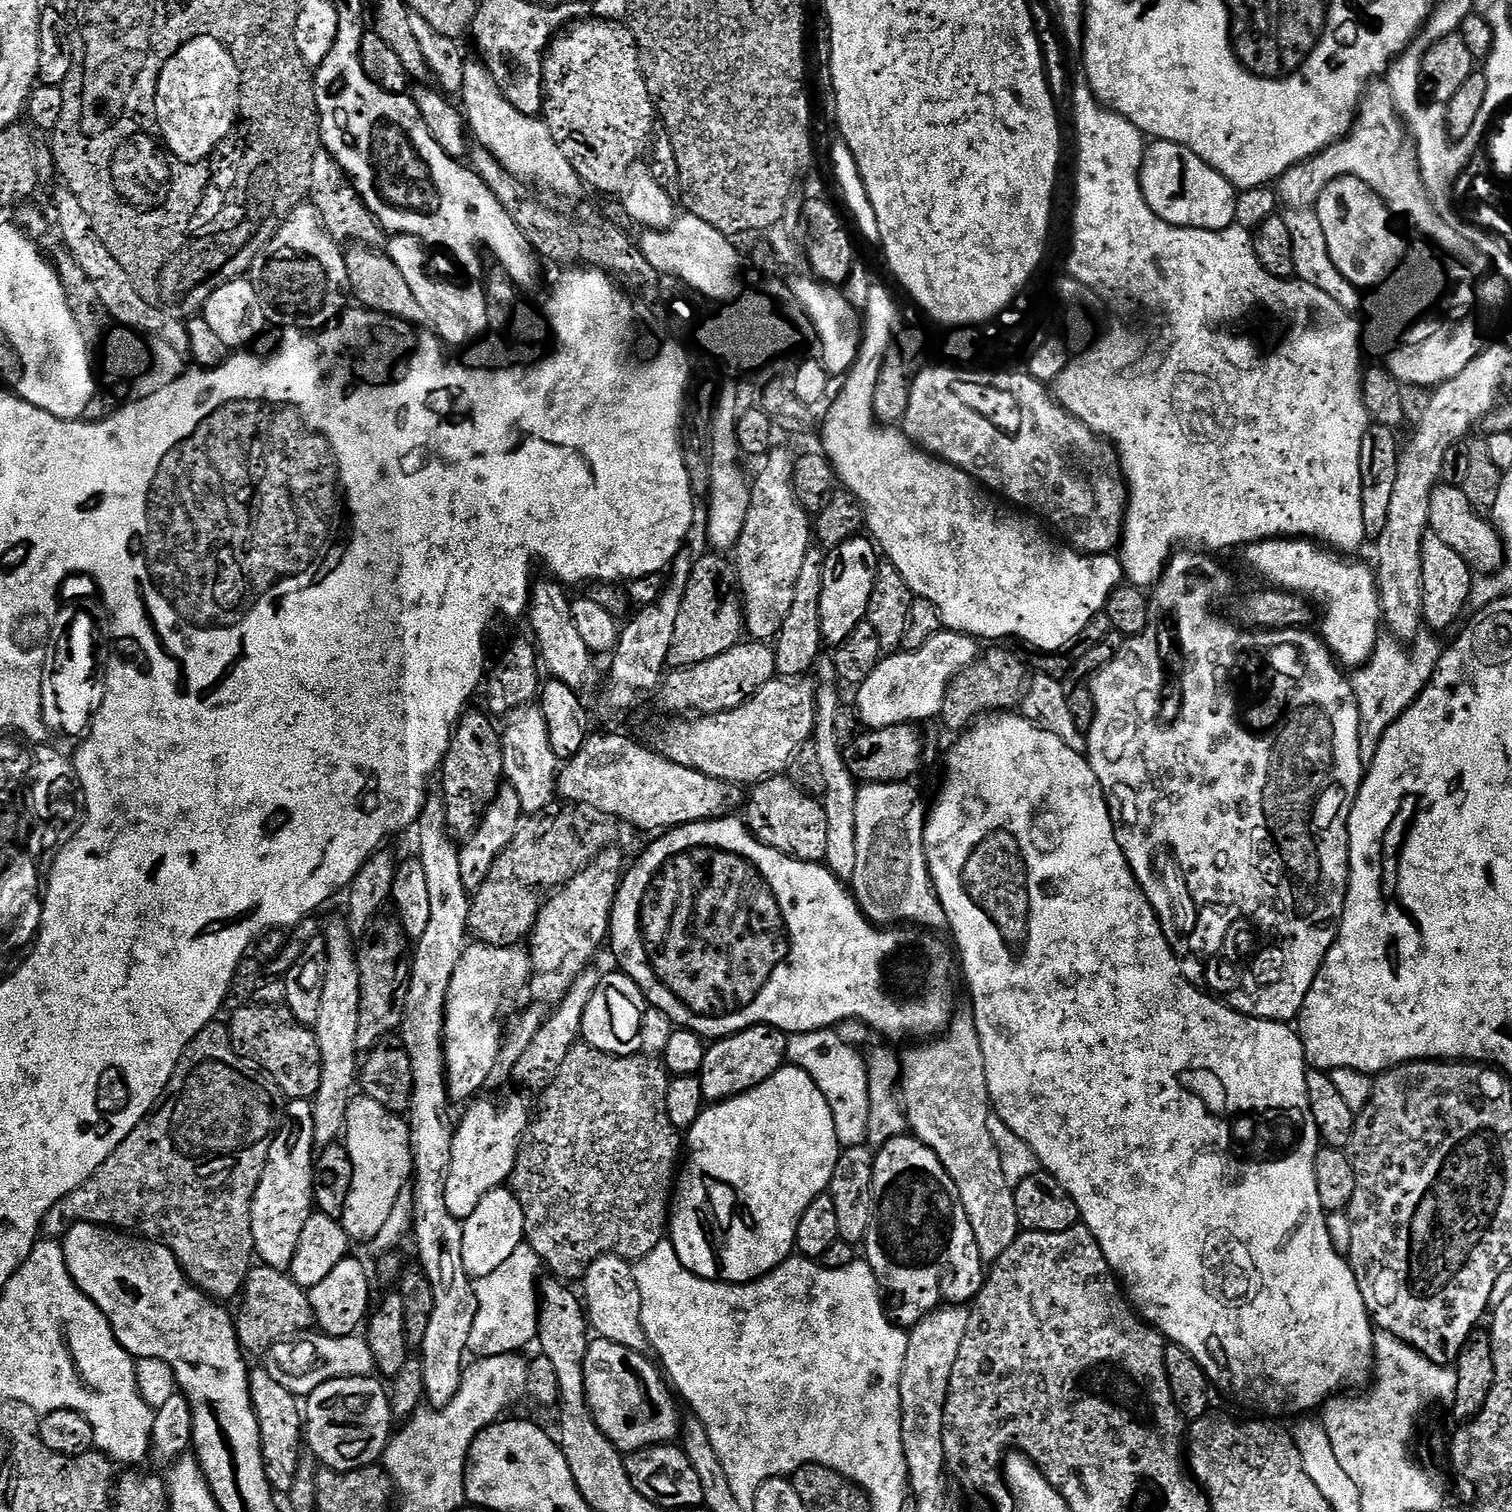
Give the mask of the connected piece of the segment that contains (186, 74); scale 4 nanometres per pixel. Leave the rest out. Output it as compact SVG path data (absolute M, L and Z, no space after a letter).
M194 37L192 41L180 45L178 52L163 64L158 74L160 77L156 80L156 120L160 123L161 134L164 135L164 138L162 137L163 147L177 160L181 160L183 164L200 164L207 161L212 153L220 147L220 143L233 135L238 124L238 117L240 116L240 71L234 58L225 50L222 42L215 41L214 38L210 37Z

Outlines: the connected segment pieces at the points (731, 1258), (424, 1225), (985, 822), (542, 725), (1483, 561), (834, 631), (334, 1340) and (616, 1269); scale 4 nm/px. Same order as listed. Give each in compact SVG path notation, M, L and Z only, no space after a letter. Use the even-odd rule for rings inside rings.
M785 1066L778 1069L770 1078L766 1078L766 1082L762 1082L757 1088L751 1088L749 1092L744 1092L740 1096L735 1096L729 1100L721 1100L719 1102L712 1102L705 1107L701 1112L698 1122L694 1122L692 1128L687 1129L686 1132L686 1160L688 1156L688 1165L683 1165L682 1171L679 1173L678 1179L674 1184L674 1199L670 1204L670 1239L674 1250L678 1254L678 1258L682 1262L682 1266L686 1266L686 1270L690 1270L694 1275L702 1277L703 1280L718 1280L725 1284L751 1284L754 1280L761 1280L763 1276L768 1275L769 1272L774 1271L784 1260L793 1255L796 1246L796 1235L798 1234L798 1222L802 1222L802 1214L806 1214L806 1210L810 1206L810 1202L814 1202L814 1198L825 1195L831 1189L832 1175L834 1174L834 1166L838 1166L838 1158L840 1157L842 1147L835 1133L834 1115L831 1114L830 1106L824 1097L822 1090L814 1082L814 1078L810 1076L802 1067L799 1066Z
M429 795L418 821L420 828L420 865L426 870L426 891L430 893L430 922L426 925L426 934L415 941L414 951L410 956L408 974L408 993L406 994L406 1010L402 1033L402 1046L408 1051L410 1066L414 1070L414 1086L412 1087L412 1106L407 1117L410 1130L410 1146L412 1147L412 1170L414 1187L412 1201L412 1232L416 1236L416 1252L418 1263L423 1268L426 1278L430 1278L430 1286L434 1289L434 1318L430 1318L430 1326L426 1330L426 1338L418 1346L418 1359L422 1362L422 1378L426 1378L424 1395L427 1403L435 1409L444 1408L456 1394L462 1382L466 1359L469 1355L467 1343L470 1330L474 1327L474 1317L478 1314L478 1298L473 1281L466 1274L466 1266L462 1266L462 1234L464 1225L454 1214L450 1214L446 1206L446 1178L452 1161L452 1133L454 1116L448 1113L450 1097L448 1094L448 1074L444 1063L444 1016L446 998L450 990L450 978L454 978L454 969L458 967L458 958L462 958L466 945L470 940L468 931L468 915L472 909L470 893L462 886L460 873L460 848L457 841L450 835L446 806L443 795Z
M989 714L989 715L987 715L987 716L981 716L981 717L980 717L980 719L979 719L979 720L977 720L977 721L976 721L976 723L975 723L975 724L973 724L973 725L972 725L972 727L971 727L971 728L969 728L969 729L967 729L967 731L965 731L965 732L964 732L964 733L963 733L963 735L961 735L961 736L960 736L960 737L959 737L959 739L957 739L957 740L960 740L960 741L958 741L958 742L957 742L957 744L956 744L956 745L954 745L954 746L953 746L953 748L952 748L952 753L950 753L950 754L949 754L949 756L948 756L948 777L946 777L946 778L945 778L945 780L944 780L944 789L942 789L942 790L941 790L941 792L940 792L940 797L938 797L938 798L937 798L937 800L936 800L936 805L934 805L934 806L933 806L933 808L932 808L932 805L931 805L931 808L930 808L930 811L929 811L929 812L928 812L928 813L927 813L927 816L926 816L926 819L925 819L925 821L924 821L924 849L925 849L925 850L926 850L926 858L927 858L927 859L928 859L928 873L930 873L930 874L931 874L931 875L932 875L932 881L933 881L933 882L934 882L934 886L935 886L935 887L936 887L936 893L937 893L937 894L938 894L938 898L939 898L939 899L940 899L940 901L941 901L941 902L942 902L942 906L943 906L943 907L944 907L944 909L945 909L945 910L946 910L946 918L947 918L947 919L948 919L948 928L949 928L949 929L950 929L950 932L953 932L953 934L954 934L954 935L956 935L956 940L955 940L955 939L954 939L954 948L955 948L955 951L956 951L956 952L957 952L957 953L958 953L958 964L959 964L959 967L960 967L960 968L961 968L961 969L962 969L962 980L963 980L963 983L964 983L964 980L965 980L965 982L966 982L966 983L968 983L968 992L969 992L969 994L970 994L970 995L972 995L972 1005L970 1005L970 1011L971 1011L971 1013L972 1013L972 1017L973 1017L973 1018L974 1018L974 1022L975 1022L975 1023L976 1023L976 1029L977 1029L977 1030L978 1030L978 1038L979 1038L979 1039L980 1039L980 1045L981 1045L981 1046L982 1046L982 1054L983 1054L983 1055L984 1055L984 1057L985 1057L985 1058L986 1058L986 1078L987 1078L987 1079L988 1079L988 1094L989 1094L989 1097L990 1097L990 1104L991 1104L991 1107L992 1107L992 1108L993 1108L993 1109L994 1109L994 1112L995 1112L995 1115L998 1115L998 1116L1000 1116L1000 1117L1001 1117L1001 1118L1002 1118L1002 1122L1006 1122L1006 1126L1010 1126L1010 1130L1014 1130L1014 1134L1018 1134L1018 1138L1022 1138L1022 1142L1026 1142L1026 1146L1030 1146L1030 1150L1034 1150L1034 1154L1035 1154L1035 1155L1036 1155L1036 1156L1037 1156L1037 1157L1038 1157L1038 1159L1039 1159L1039 1160L1040 1160L1040 1167L1041 1167L1041 1169L1043 1169L1043 1171L1046 1171L1046 1172L1049 1172L1049 1174L1050 1174L1050 1175L1051 1175L1051 1176L1053 1176L1053 1177L1054 1177L1054 1178L1058 1178L1058 1182L1062 1182L1062 1186L1063 1186L1063 1187L1064 1187L1064 1189L1065 1189L1065 1190L1066 1190L1066 1194L1070 1194L1070 1198L1074 1198L1074 1202L1075 1202L1075 1203L1076 1203L1076 1205L1077 1205L1077 1206L1078 1206L1078 1210L1079 1210L1079 1211L1080 1211L1080 1218L1081 1218L1081 1221L1082 1221L1082 1224L1083 1224L1083 1227L1086 1227L1086 1228L1089 1228L1089 1229L1090 1229L1090 1231L1091 1231L1091 1232L1092 1232L1092 1233L1093 1233L1093 1234L1094 1234L1094 1238L1095 1238L1095 1239L1096 1239L1096 1241L1097 1241L1097 1242L1098 1242L1098 1246L1102 1246L1102 1254L1106 1254L1106 1262L1107 1262L1107 1263L1108 1263L1108 1265L1109 1265L1109 1266L1110 1266L1110 1267L1111 1267L1111 1268L1112 1268L1112 1270L1113 1270L1113 1272L1115 1272L1115 1273L1116 1273L1116 1275L1117 1275L1117 1277L1119 1277L1119 1279L1120 1279L1120 1280L1121 1280L1121 1281L1123 1281L1123 1283L1124 1283L1124 1284L1125 1284L1125 1285L1127 1285L1127 1288L1126 1288L1126 1292L1127 1292L1127 1295L1128 1295L1128 1296L1129 1296L1129 1297L1130 1297L1130 1300L1131 1300L1131 1303L1132 1303L1132 1304L1133 1304L1133 1305L1134 1305L1134 1307L1135 1307L1135 1309L1136 1309L1136 1311L1137 1311L1137 1313L1139 1313L1139 1315L1140 1315L1140 1316L1141 1316L1141 1317L1143 1317L1143 1319L1144 1319L1144 1320L1145 1320L1145 1321L1147 1321L1147 1323L1149 1323L1149 1324L1151 1324L1151 1325L1152 1325L1152 1327L1153 1327L1153 1328L1155 1328L1155 1329L1156 1329L1156 1331L1157 1331L1157 1332L1159 1332L1159 1333L1160 1333L1160 1335L1161 1335L1161 1336L1163 1336L1163 1337L1164 1337L1164 1339L1165 1339L1165 1341L1168 1341L1168 1342L1171 1342L1171 1343L1173 1343L1173 1344L1177 1344L1177 1345L1178 1345L1178 1347L1180 1347L1180 1348L1181 1348L1181 1349L1182 1349L1182 1350L1186 1350L1186 1351L1187 1351L1187 1352L1188 1352L1188 1353L1190 1353L1190 1354L1191 1354L1191 1356L1192 1356L1192 1357L1194 1357L1194 1359L1196 1359L1196 1361L1197 1361L1197 1362L1198 1362L1198 1366L1202 1366L1202 1370L1203 1370L1203 1371L1204 1371L1204 1372L1205 1372L1205 1373L1206 1373L1206 1374L1207 1374L1207 1375L1208 1375L1208 1383L1209 1383L1209 1385L1212 1385L1212 1386L1215 1386L1215 1387L1216 1387L1216 1384L1217 1384L1217 1386L1218 1386L1218 1387L1220 1387L1220 1388L1221 1388L1221 1390L1222 1390L1222 1391L1224 1391L1224 1392L1228 1392L1228 1391L1230 1391L1230 1390L1231 1390L1231 1388L1233 1388L1233 1390L1234 1390L1234 1391L1236 1391L1236 1392L1241 1392L1241 1394L1242 1394L1242 1395L1244 1395L1244 1396L1245 1396L1245 1398L1246 1398L1246 1399L1248 1399L1248 1400L1249 1400L1249 1402L1250 1402L1250 1403L1252 1403L1252 1404L1257 1404L1257 1406L1258 1406L1258 1407L1260 1407L1260 1408L1261 1408L1261 1410L1262 1410L1262 1411L1264 1411L1264 1412L1269 1412L1269 1414L1270 1414L1270 1415L1272 1415L1272 1416L1269 1416L1269 1417L1272 1417L1272 1418L1280 1418L1280 1417L1276 1417L1276 1416L1296 1416L1296 1415L1297 1415L1297 1416L1296 1416L1296 1417L1299 1417L1299 1416L1300 1416L1300 1415L1301 1415L1301 1414L1312 1414L1312 1413L1315 1413L1315 1412L1312 1412L1312 1411L1314 1411L1314 1410L1315 1410L1315 1408L1316 1408L1316 1407L1317 1407L1317 1408L1316 1408L1316 1411L1317 1411L1317 1409L1319 1409L1319 1408L1320 1408L1320 1407L1321 1407L1321 1405L1323 1405L1323 1404L1324 1404L1324 1403L1325 1403L1325 1401L1327 1401L1327 1400L1328 1400L1328 1399L1329 1399L1329 1398L1332 1398L1332 1397L1335 1397L1335 1396L1336 1396L1336 1395L1337 1395L1337 1393L1339 1393L1339 1392L1336 1392L1336 1391L1338 1391L1338 1390L1339 1390L1339 1388L1348 1388L1348 1389L1344 1389L1344 1390L1356 1390L1356 1389L1359 1389L1359 1388L1356 1388L1356 1387L1358 1387L1358 1386L1359 1386L1359 1384L1360 1384L1360 1383L1362 1383L1362 1382L1363 1382L1363 1381L1364 1381L1364 1380L1368 1380L1368 1381L1371 1381L1371 1380L1372 1380L1372 1379L1373 1379L1373 1376L1374 1376L1374 1365L1375 1365L1375 1363L1376 1363L1376 1337L1375 1337L1375 1335L1374 1335L1374 1325L1373 1325L1373 1323L1372 1323L1372 1318L1371 1318L1371 1316L1369 1316L1369 1315L1368 1315L1368 1311L1367 1311L1367 1310L1366 1310L1366 1302L1365 1302L1365 1301L1364 1301L1364 1299L1363 1299L1363 1298L1362 1298L1362 1290L1358 1290L1358 1282L1357 1282L1357 1281L1356 1281L1356 1279L1355 1279L1355 1278L1354 1278L1354 1274L1353 1274L1353 1273L1352 1273L1352 1269L1351 1269L1351 1267L1350 1267L1350 1265L1349 1265L1349 1263L1348 1263L1348 1261L1347 1261L1347 1259L1345 1259L1345 1257L1344 1257L1344 1256L1343 1256L1343 1255L1340 1255L1340 1253L1339 1253L1339 1252L1338 1252L1338 1250L1336 1250L1336 1249L1335 1249L1335 1248L1334 1248L1334 1243L1332 1243L1332 1241L1331 1241L1331 1238L1330 1238L1330 1233L1329 1233L1329 1231L1328 1231L1328 1230L1327 1230L1327 1215L1326 1215L1326 1213L1325 1213L1325 1211L1324 1211L1324 1207L1323 1207L1323 1206L1322 1206L1322 1202L1318 1202L1318 1182L1314 1182L1314 1158L1315 1158L1315 1157L1316 1157L1316 1155L1318 1155L1318 1154L1319 1154L1319 1153L1320 1153L1320 1150L1321 1150L1321 1147L1322 1147L1322 1141L1321 1141L1321 1139L1320 1139L1320 1135L1319 1135L1319 1134L1318 1134L1318 1126L1314 1126L1314 1114L1310 1114L1310 1098L1309 1098L1309 1097L1308 1097L1308 1095L1307 1095L1307 1094L1306 1094L1306 1078L1307 1078L1307 1077L1308 1077L1308 1073L1309 1073L1309 1071L1310 1071L1310 1065L1309 1065L1309 1063L1308 1063L1308 1061L1307 1061L1307 1060L1305 1060L1305 1059L1304 1059L1304 1044L1303 1044L1303 1043L1302 1043L1302 1041L1301 1041L1301 1040L1300 1040L1300 1034L1299 1034L1299 1031L1297 1031L1297 1029L1296 1029L1296 1028L1295 1028L1295 1027L1292 1027L1292 1026L1289 1026L1289 1025L1288 1025L1288 1024L1287 1024L1287 1023L1284 1023L1284 1022L1281 1022L1281 1021L1279 1021L1279 1020L1260 1020L1260 1019L1259 1019L1259 1018L1258 1018L1258 1017L1257 1017L1257 1016L1247 1016L1247 1015L1246 1015L1246 1014L1242 1014L1242 1013L1241 1013L1241 1012L1235 1012L1235 1011L1234 1011L1234 1010L1233 1010L1233 1009L1232 1009L1232 1008L1230 1008L1230 1007L1228 1007L1228 1005L1227 1005L1227 1004L1224 1004L1224 1003L1223 1003L1223 1002L1221 1002L1221 1000L1218 1000L1218 999L1216 999L1216 997L1215 997L1215 996L1209 996L1209 995L1208 995L1208 993L1206 993L1206 992L1201 992L1201 991L1200 991L1200 989L1198 989L1198 988L1196 988L1196 987L1194 987L1194 986L1193 986L1193 984L1192 984L1192 982L1191 982L1191 981L1190 981L1190 980L1188 980L1188 979L1186 979L1186 978L1185 978L1185 976L1184 976L1184 972L1183 972L1183 970L1181 970L1181 969L1180 969L1180 961L1179 961L1179 960L1177 960L1177 958L1176 958L1176 953L1175 953L1175 952L1173 952L1173 951L1172 951L1172 948L1171 948L1171 947L1170 947L1170 945L1168 945L1168 939L1167 939L1167 938L1165 938L1165 936L1164 936L1164 925L1163 925L1163 924L1161 924L1161 923L1160 923L1160 918L1159 918L1159 916L1157 916L1157 915L1156 915L1156 911L1155 911L1155 910L1153 910L1153 908L1152 908L1152 904L1151 904L1151 903L1150 903L1150 902L1149 902L1149 901L1148 901L1148 896L1147 896L1147 894L1145 894L1145 892L1143 892L1143 891L1142 891L1142 890L1141 890L1141 889L1140 889L1140 884L1139 884L1139 883L1138 883L1138 881L1137 881L1137 880L1136 880L1136 875L1134 875L1134 874L1133 874L1133 873L1132 873L1132 867L1131 867L1131 866L1130 866L1130 865L1129 865L1129 864L1128 864L1128 860L1127 860L1127 858L1126 858L1126 857L1124 857L1124 852L1123 852L1123 850L1122 850L1122 849L1121 849L1121 848L1120 848L1120 847L1119 847L1119 846L1118 846L1118 838L1117 838L1117 837L1116 837L1116 827L1115 827L1115 826L1114 826L1114 825L1113 825L1113 824L1112 824L1112 815L1111 815L1111 814L1110 814L1110 810L1109 810L1109 809L1108 809L1108 800L1107 800L1107 799L1106 799L1106 797L1105 797L1105 796L1104 796L1104 791L1103 791L1103 790L1102 790L1102 786L1101 786L1101 785L1100 785L1100 783L1099 783L1099 782L1098 782L1098 774L1094 774L1094 770L1093 770L1093 769L1092 769L1092 767L1091 767L1091 766L1090 766L1090 762L1089 762L1089 761L1088 761L1088 757L1087 757L1087 755L1085 755L1085 753L1082 753L1082 752L1075 752L1075 751L1074 751L1074 750L1070 750L1070 746L1066 746L1066 742L1062 742L1062 738L1058 738L1058 737L1057 737L1057 736L1055 736L1055 735L1054 735L1054 734L1050 734L1050 733L1049 733L1049 732L1047 732L1047 731L1046 731L1046 730L1042 730L1042 729L1041 729L1041 728L1037 728L1037 727L1036 727L1036 725L1035 725L1035 724L1031 724L1031 723L1030 723L1030 722L1029 722L1029 721L1028 721L1028 720L1026 720L1026 719L1024 719L1024 717L1023 717L1023 715L1020 715L1020 714Z
M529 706L513 715L507 721L508 729L502 732L504 742L504 780L507 787L518 794L518 802L522 804L525 814L544 814L549 811L552 799L558 796L558 761L554 750L550 750L550 734L546 730L546 718L538 706Z
M1447 482L1437 484L1436 489L1430 494L1430 518L1428 526L1431 535L1442 538L1450 550L1462 554L1462 558L1468 563L1473 573L1492 572L1499 573L1504 566L1504 544L1496 529L1481 513L1470 506L1463 487Z
M857 534L851 540L831 549L824 557L824 585L820 607L820 634L825 645L835 646L846 642L854 634L854 626L865 623L870 606L870 594L874 594L878 548L871 539Z
M312 1330L307 1334L279 1340L266 1353L266 1367L270 1378L278 1382L278 1386L286 1386L290 1394L297 1398L306 1398L318 1386L338 1378L362 1378L372 1376L376 1372L374 1354L370 1354L370 1346L363 1335L325 1336Z
M621 1256L598 1258L586 1270L582 1287L588 1323L599 1339L618 1342L618 1346L626 1346L635 1352L644 1352L649 1347L648 1332L642 1318L642 1294L638 1290L636 1273L629 1261L623 1260Z

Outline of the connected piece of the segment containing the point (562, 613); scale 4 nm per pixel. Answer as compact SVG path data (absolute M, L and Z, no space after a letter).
M548 580L535 581L530 592L530 611L526 620L532 623L532 632L536 635L534 643L538 649L543 671L551 679L580 690L592 672L594 656L589 652L586 642L582 642L582 638L579 637L578 626L574 626L572 600L564 593L567 592L565 585Z

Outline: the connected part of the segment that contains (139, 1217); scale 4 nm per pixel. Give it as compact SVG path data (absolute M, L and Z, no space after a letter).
M220 1023L207 1024L188 1043L160 1103L78 1190L50 1206L42 1232L48 1238L62 1238L75 1224L102 1224L164 1244L180 1263L184 1275L201 1292L228 1302L231 1296L241 1295L244 1281L254 1267L252 1199L264 1173L272 1140L280 1130L282 1104L280 1108L276 1083L239 1056L232 1046L229 1025Z

